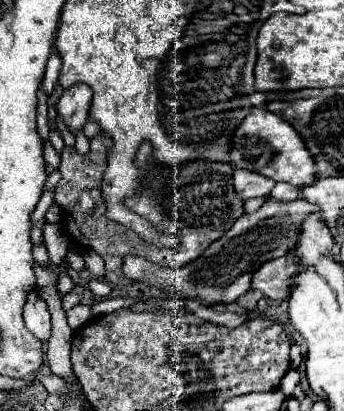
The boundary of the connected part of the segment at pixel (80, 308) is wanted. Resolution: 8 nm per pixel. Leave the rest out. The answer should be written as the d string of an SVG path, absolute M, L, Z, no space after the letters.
M77 305L77 307L73 307L73 309L67 311L67 321L69 321L69 327L73 331L77 331L81 325L85 325L91 317L93 317L91 309L85 307L85 305Z

